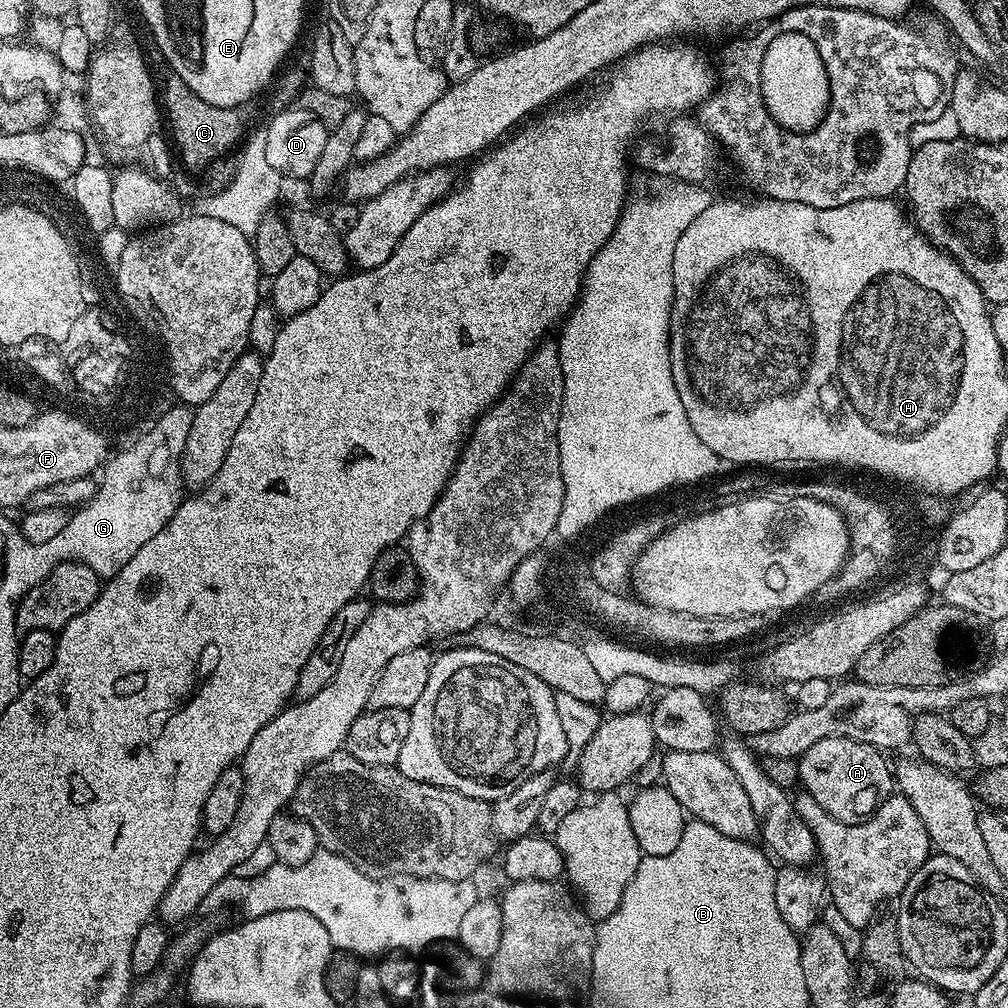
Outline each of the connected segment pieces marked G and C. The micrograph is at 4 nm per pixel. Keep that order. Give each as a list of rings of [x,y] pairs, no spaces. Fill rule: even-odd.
[[[177,406],[160,421],[159,428],[144,437],[144,440],[136,444],[131,452],[119,450],[113,460],[111,457],[103,465],[104,481],[102,479],[99,481],[95,496],[71,513],[68,524],[62,526],[62,531],[55,538],[50,538],[46,546],[40,545],[40,574],[46,574],[50,566],[57,568],[59,564],[74,560],[90,566],[94,574],[102,578],[110,578],[118,574],[118,570],[122,570],[122,566],[126,566],[126,562],[130,562],[130,558],[134,558],[134,554],[138,554],[138,550],[142,550],[142,546],[146,546],[146,542],[150,542],[150,538],[154,538],[154,534],[158,534],[158,530],[162,530],[162,526],[170,522],[182,499],[180,459],[184,453],[186,438],[190,434],[192,414],[191,407]]]
[[[167,66],[161,68],[160,73],[158,71],[155,73],[154,79],[158,85],[158,96],[162,101],[163,115],[172,113],[176,137],[180,140],[185,160],[188,160],[192,170],[200,172],[204,166],[208,166],[208,161],[213,161],[214,158],[223,160],[227,152],[233,151],[245,139],[246,133],[249,131],[248,123],[256,116],[255,103],[239,104],[233,108],[214,106],[210,102],[200,103],[185,88],[185,83],[182,82],[182,78],[177,72],[173,72]]]

